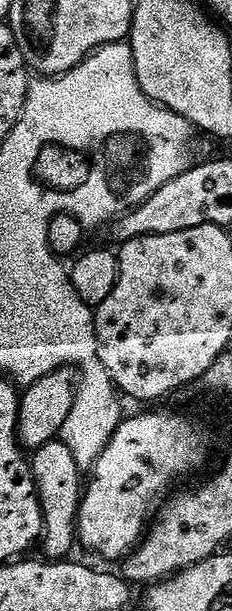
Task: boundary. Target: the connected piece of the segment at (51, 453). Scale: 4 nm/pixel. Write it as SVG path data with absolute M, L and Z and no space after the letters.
M63 441L48 442L43 448L32 451L31 469L33 479L37 482L37 498L41 501L41 510L45 514L45 533L43 535L43 547L45 546L44 557L49 560L65 560L70 557L73 550L73 542L78 541L77 537L77 513L81 511L81 496L83 493L83 471L79 464L75 464L75 456L71 448Z

